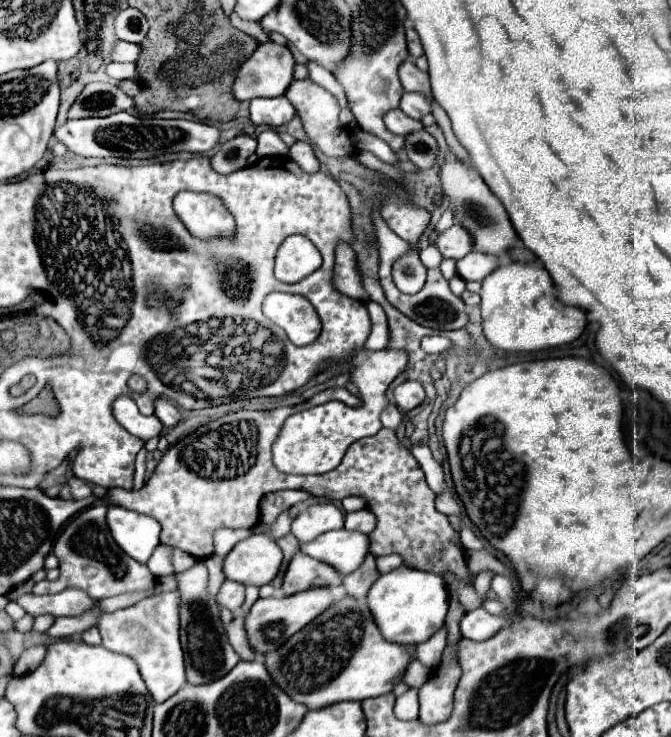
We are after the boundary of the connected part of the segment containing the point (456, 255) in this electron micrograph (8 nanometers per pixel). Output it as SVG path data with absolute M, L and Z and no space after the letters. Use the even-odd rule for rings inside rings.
M456 222L452 228L448 228L446 232L442 232L438 236L436 246L440 248L444 258L460 260L460 258L464 258L466 254L470 254L474 250L474 240L472 240L472 234Z

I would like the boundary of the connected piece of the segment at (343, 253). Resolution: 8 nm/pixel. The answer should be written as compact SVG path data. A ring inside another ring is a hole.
M338 246L336 250L333 284L340 293L348 297L356 300L368 299L358 270L356 252L350 246Z

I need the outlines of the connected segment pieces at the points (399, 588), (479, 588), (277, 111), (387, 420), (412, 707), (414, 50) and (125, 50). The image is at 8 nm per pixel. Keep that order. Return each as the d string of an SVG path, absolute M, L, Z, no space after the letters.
M408 566L378 576L368 590L368 606L380 626L380 632L384 638L400 644L426 642L436 630L440 630L448 614L448 598L448 588L438 574Z
M484 570L484 572L480 572L480 576L476 578L474 590L476 590L476 594L478 594L480 602L486 602L486 600L488 600L488 590L490 590L490 576L492 576L492 572L490 572L490 570Z
M286 96L278 98L252 98L250 100L250 120L254 124L282 126L294 118L296 110Z
M390 404L390 406L384 410L384 414L382 414L382 426L396 432L402 422L404 422L404 418L402 418L400 410L398 410L394 404Z
M410 688L406 694L396 698L394 706L394 716L398 720L416 720L418 718L418 702L416 702L416 690Z
M412 26L406 28L406 40L408 40L408 50L410 50L410 56L412 56L412 58L418 58L418 56L424 54L424 52L422 52L420 38L418 38L418 34L412 30Z
M118 42L112 54L112 60L116 62L136 62L140 56L140 46L138 44L128 44L128 42Z

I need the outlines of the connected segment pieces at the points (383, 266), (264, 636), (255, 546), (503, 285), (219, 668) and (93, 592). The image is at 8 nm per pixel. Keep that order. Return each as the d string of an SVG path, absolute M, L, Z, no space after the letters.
M380 258L380 284L386 292L386 298L388 302L398 308L402 314L406 314L410 320L414 322L420 322L422 326L428 326L428 328L434 328L434 330L458 330L458 328L464 328L466 322L468 322L468 314L466 314L466 306L462 302L460 296L452 294L452 290L448 288L448 282L446 278L442 276L442 272L438 268L430 268L428 270L428 280L426 280L426 286L422 288L422 292L414 294L414 296L406 296L402 294L394 282L392 282L392 264L396 260L388 260L388 258Z
M312 588L308 592L298 592L294 596L280 596L280 598L258 598L246 614L246 636L248 644L256 656L264 656L268 652L278 650L292 634L302 630L312 618L324 612L334 602L330 588Z
M252 534L236 544L224 558L224 574L228 580L264 586L270 584L282 566L282 550L266 534Z
M538 260L498 266L482 280L482 328L488 342L504 352L548 350L576 340L586 328L586 312L562 304L554 296L550 274Z
M196 562L196 566L184 574L176 574L178 590L182 592L182 608L180 608L180 642L184 650L186 662L186 680L188 684L210 684L224 674L228 674L238 662L240 656L232 650L226 630L220 622L220 608L216 600L208 598L208 570L204 562Z
M90 506L88 510L80 512L66 526L64 536L56 540L54 554L60 560L60 578L54 582L50 580L36 582L32 594L56 594L66 588L82 588L88 592L90 598L102 600L132 590L148 590L154 584L152 572L144 564L128 558L120 550L120 546L116 546L106 524L106 508Z

